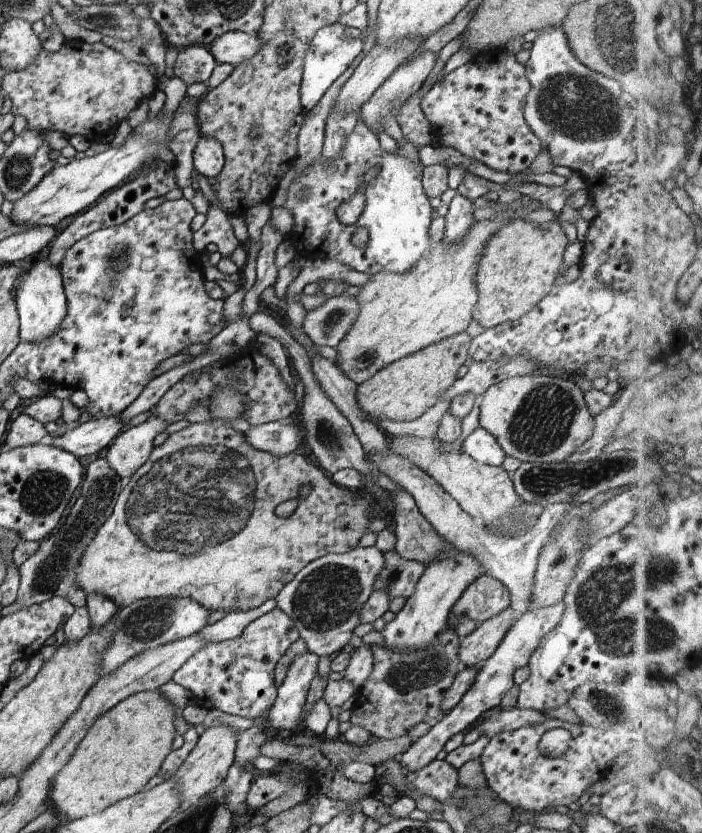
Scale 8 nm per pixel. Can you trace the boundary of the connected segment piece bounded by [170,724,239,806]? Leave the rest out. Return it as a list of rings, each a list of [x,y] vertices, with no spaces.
[[[229,725],[206,727],[194,749],[188,754],[185,762],[170,778],[177,784],[183,806],[188,806],[201,796],[211,793],[215,787],[224,782],[228,771],[235,761],[235,750],[239,739],[238,730]]]

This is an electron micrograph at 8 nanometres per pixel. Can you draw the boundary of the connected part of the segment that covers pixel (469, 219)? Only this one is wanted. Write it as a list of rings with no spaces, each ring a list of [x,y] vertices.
[[[457,194],[448,205],[445,214],[445,235],[441,240],[449,245],[459,243],[469,233],[471,226],[476,222],[473,216],[473,200]]]

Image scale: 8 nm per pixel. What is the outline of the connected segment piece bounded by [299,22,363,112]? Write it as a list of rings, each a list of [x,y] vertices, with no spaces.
[[[334,23],[321,28],[312,39],[303,64],[303,77],[301,78],[300,96],[302,106],[308,112],[319,103],[320,98],[330,85],[351,65],[352,60],[362,51],[363,42],[360,36],[347,35],[347,28],[342,23]]]

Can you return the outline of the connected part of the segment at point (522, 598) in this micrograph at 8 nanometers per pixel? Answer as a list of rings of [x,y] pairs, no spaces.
[[[390,449],[382,457],[368,454],[366,456],[377,464],[379,470],[388,478],[392,478],[396,484],[400,484],[414,497],[419,511],[440,537],[448,539],[451,545],[456,545],[461,551],[477,556],[477,559],[483,564],[486,574],[497,578],[509,590],[509,606],[513,610],[523,614],[533,610],[532,598],[539,552],[546,538],[551,534],[551,529],[567,515],[567,512],[573,506],[572,503],[564,501],[545,506],[535,525],[519,537],[497,537],[489,535],[480,521],[466,514],[460,508],[458,502],[451,497],[451,494],[448,494],[429,474],[417,469],[402,457],[392,454]]]

